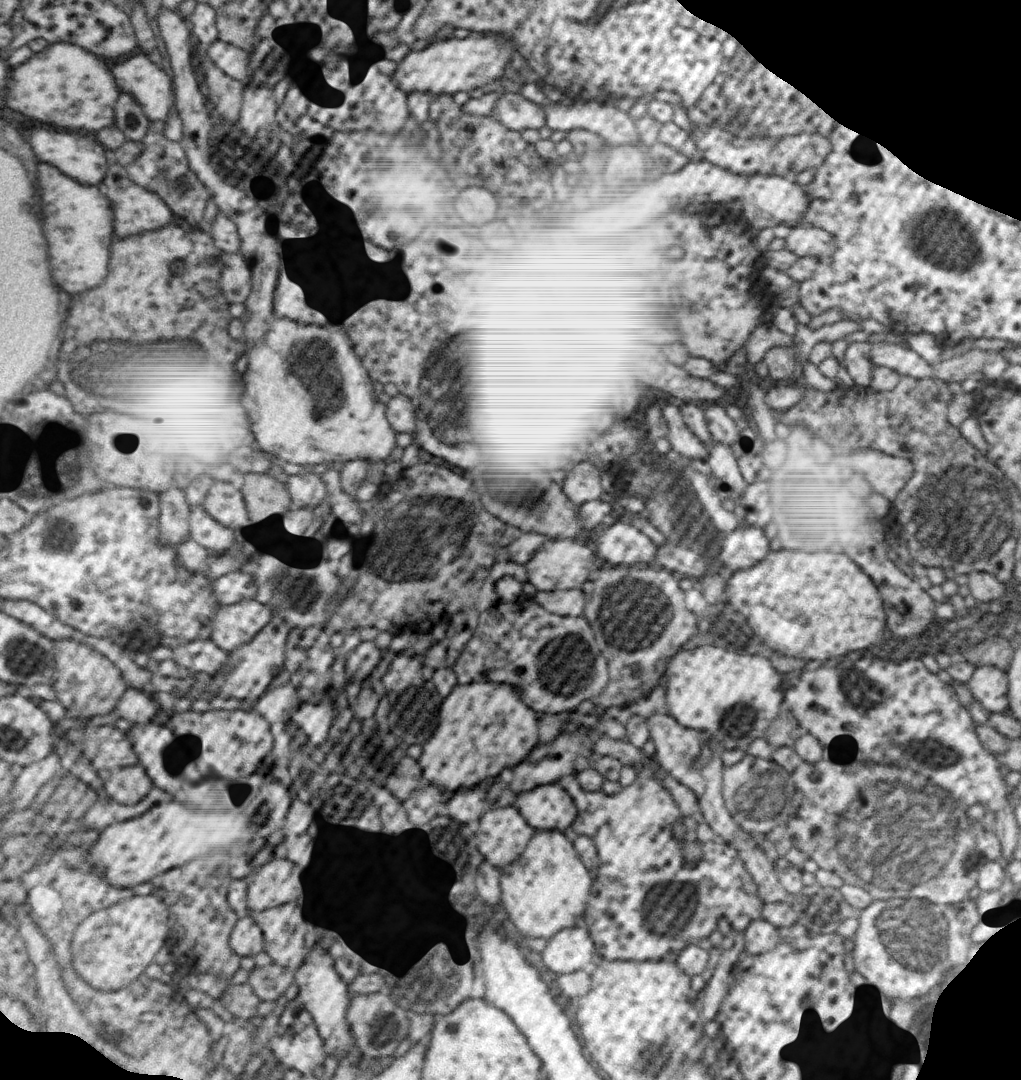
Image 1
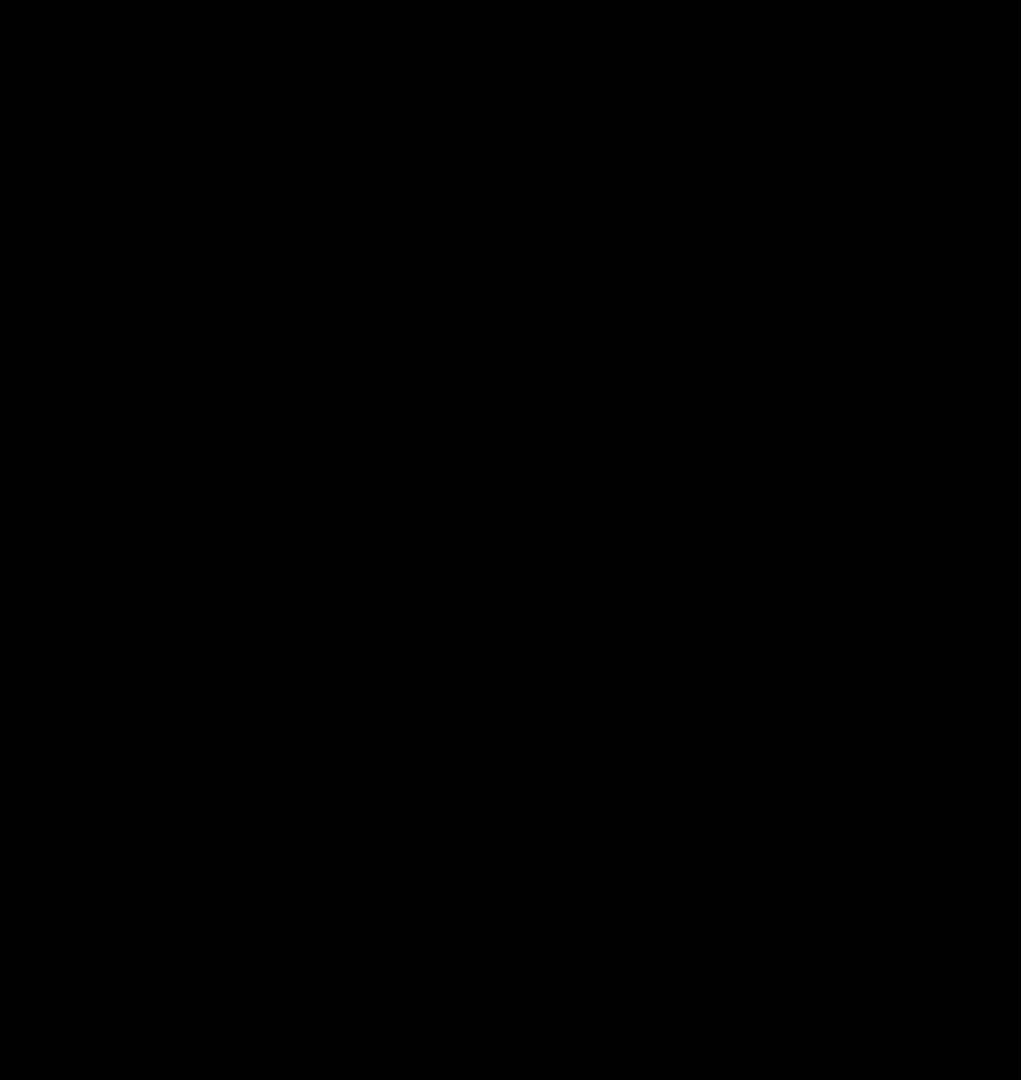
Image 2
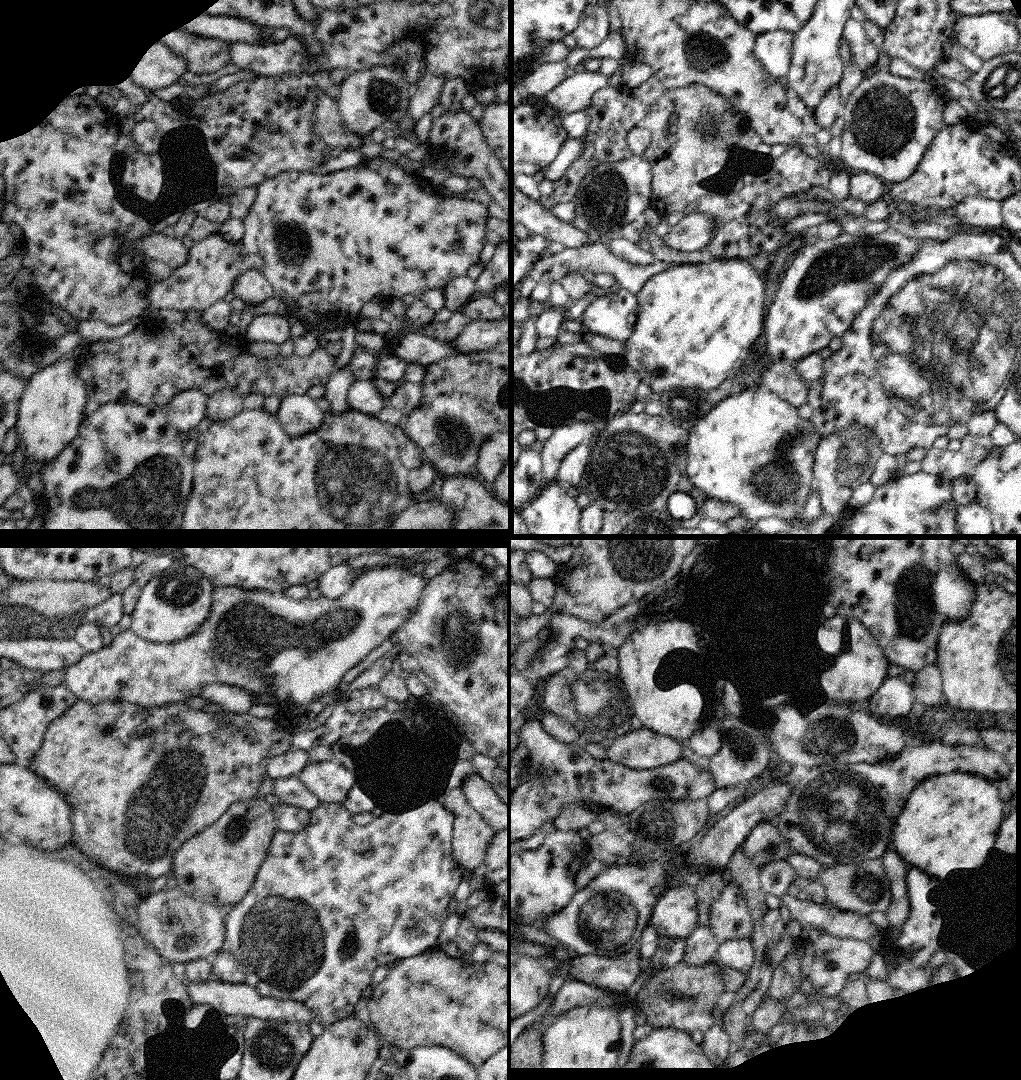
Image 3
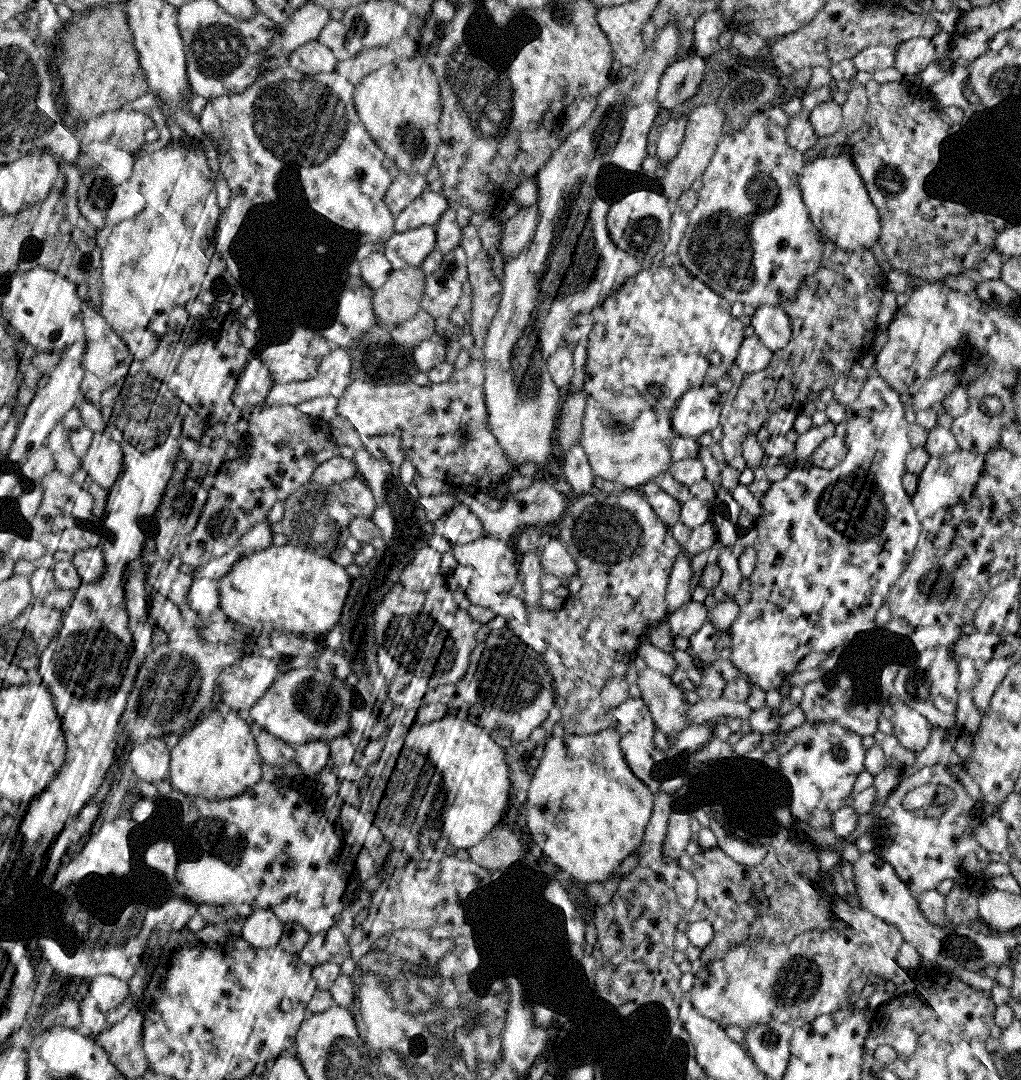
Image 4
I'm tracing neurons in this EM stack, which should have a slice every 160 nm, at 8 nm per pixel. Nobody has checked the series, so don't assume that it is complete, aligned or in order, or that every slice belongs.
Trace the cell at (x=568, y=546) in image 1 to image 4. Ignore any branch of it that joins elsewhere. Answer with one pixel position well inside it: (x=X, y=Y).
(x=487, y=565)

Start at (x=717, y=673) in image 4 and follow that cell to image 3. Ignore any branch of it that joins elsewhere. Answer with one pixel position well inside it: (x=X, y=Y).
(x=597, y=259)

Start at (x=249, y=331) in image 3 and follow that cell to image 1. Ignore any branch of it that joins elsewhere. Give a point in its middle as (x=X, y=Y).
(x=768, y=200)

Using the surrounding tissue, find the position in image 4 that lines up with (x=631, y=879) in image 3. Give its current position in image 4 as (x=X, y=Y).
(x=160, y=455)

